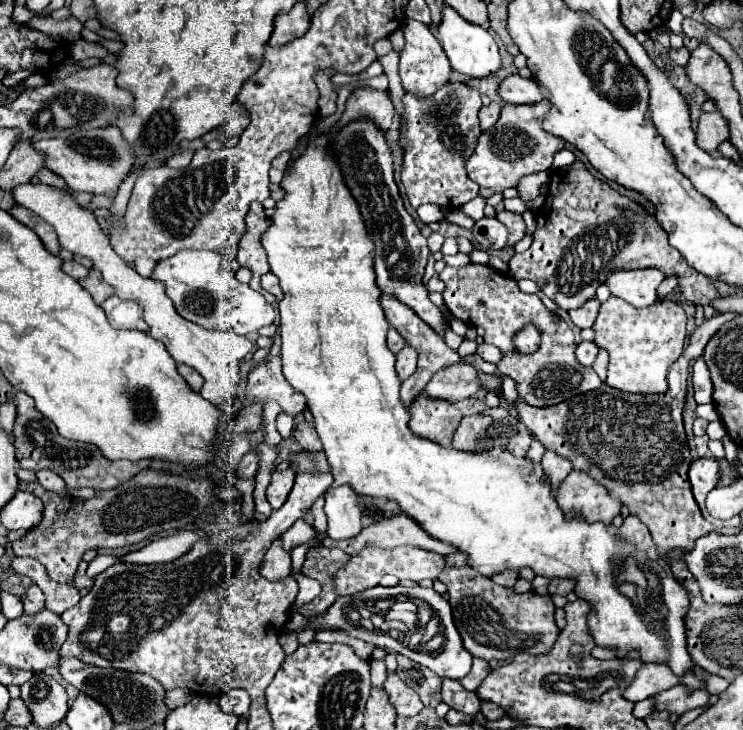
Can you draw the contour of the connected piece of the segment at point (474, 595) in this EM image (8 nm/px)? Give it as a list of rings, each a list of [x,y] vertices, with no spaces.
[[[460,551],[446,555],[446,567],[438,579],[448,587],[456,629],[472,657],[484,661],[508,659],[508,649],[524,651],[528,655],[544,655],[554,645],[560,631],[554,623],[554,603],[550,595],[538,595],[532,591],[518,595],[514,589],[500,587],[492,579],[470,569]]]

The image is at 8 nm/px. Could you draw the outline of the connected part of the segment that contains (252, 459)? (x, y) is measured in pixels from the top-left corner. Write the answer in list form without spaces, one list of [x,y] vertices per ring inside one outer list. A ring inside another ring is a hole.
[[[250,449],[250,453],[240,461],[240,465],[238,465],[238,475],[240,477],[246,477],[246,479],[254,479],[254,475],[256,475],[256,469],[258,469],[258,453],[256,453],[256,449]]]

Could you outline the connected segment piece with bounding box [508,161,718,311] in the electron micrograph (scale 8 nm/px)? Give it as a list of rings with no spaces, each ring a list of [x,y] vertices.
[[[574,161],[552,173],[546,203],[536,211],[538,227],[534,241],[528,251],[516,253],[508,263],[514,279],[536,281],[546,297],[566,311],[578,309],[586,299],[592,299],[598,283],[602,285],[614,269],[656,267],[668,277],[678,275],[684,297],[694,305],[708,305],[710,299],[718,297],[712,279],[694,271],[686,259],[670,247],[666,231],[658,227],[658,221],[608,183],[590,175],[582,161]]]

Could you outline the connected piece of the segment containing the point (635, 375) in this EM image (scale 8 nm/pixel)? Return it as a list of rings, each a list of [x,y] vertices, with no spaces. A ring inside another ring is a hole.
[[[610,295],[610,299],[606,303],[602,303],[598,319],[592,329],[594,329],[594,343],[600,349],[606,349],[610,355],[608,379],[606,379],[606,383],[610,387],[616,387],[626,393],[662,393],[662,391],[666,391],[668,367],[682,355],[684,341],[686,341],[686,313],[676,301],[672,301],[668,297],[658,297],[658,301],[652,303],[650,307],[638,309],[638,307],[632,307],[630,303],[626,303],[624,299]]]

